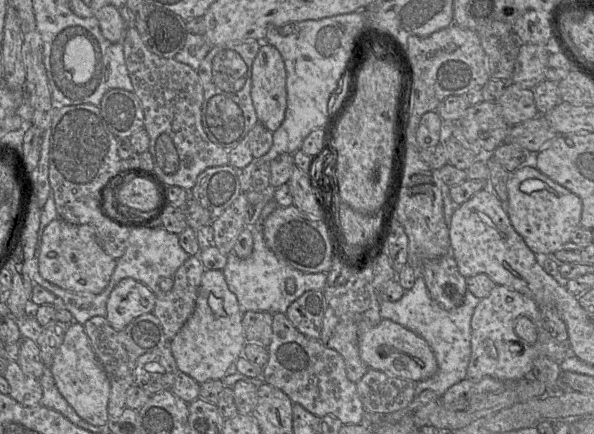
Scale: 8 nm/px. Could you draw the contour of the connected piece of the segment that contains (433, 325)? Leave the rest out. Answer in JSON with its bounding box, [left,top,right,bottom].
[381,276,480,410]

